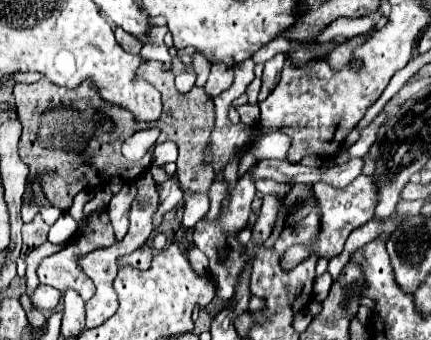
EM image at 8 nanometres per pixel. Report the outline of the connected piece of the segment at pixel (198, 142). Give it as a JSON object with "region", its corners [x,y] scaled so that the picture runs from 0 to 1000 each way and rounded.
{"region":[[[392,256],[374,274],[378,285],[378,338],[369,356],[378,356],[374,403],[369,415],[406,415],[415,432],[415,462],[425,468],[429,485],[439,485],[439,544],[429,544],[425,568],[429,574],[485,574],[485,550],[494,532],[494,497],[476,491],[485,474],[471,462],[471,438],[485,421],[485,397],[499,374],[499,309],[494,291],[462,256],[448,256],[439,274],[415,274],[411,262]]]}

